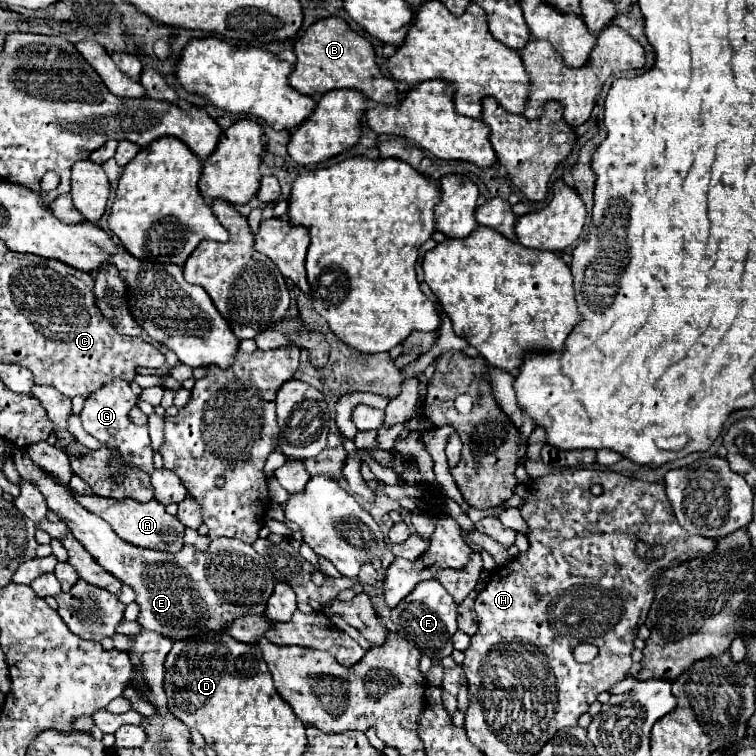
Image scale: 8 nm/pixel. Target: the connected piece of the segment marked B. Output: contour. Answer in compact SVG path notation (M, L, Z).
M329 17L313 23L297 41L295 55L297 63L289 77L289 85L303 95L317 97L315 93L329 93L333 89L357 89L377 103L399 105L399 91L393 79L387 79L375 63L373 43L365 35L353 31L343 19Z

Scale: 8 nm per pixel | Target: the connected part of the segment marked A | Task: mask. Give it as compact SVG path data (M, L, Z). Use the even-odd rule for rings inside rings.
M73 489L71 493L73 497L77 497L79 505L89 509L89 513L95 513L101 519L105 519L113 527L113 531L127 543L157 551L169 551L169 553L177 553L183 547L183 529L185 529L183 523L177 517L165 513L165 507L155 499L147 503L139 503L135 499L105 499L97 495L79 495Z

